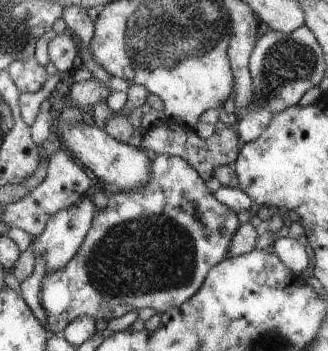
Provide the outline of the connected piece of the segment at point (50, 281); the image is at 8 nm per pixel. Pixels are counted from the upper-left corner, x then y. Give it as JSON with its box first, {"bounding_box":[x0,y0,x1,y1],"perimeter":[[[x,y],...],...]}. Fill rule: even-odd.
{"bounding_box":[39,155,240,335],"perimeter":[[[157,155],[154,163],[151,164],[151,178],[149,178],[149,182],[145,186],[133,188],[129,192],[127,190],[123,190],[123,192],[113,190],[113,194],[109,196],[107,206],[95,213],[89,232],[87,232],[77,252],[67,262],[67,266],[63,270],[49,270],[43,276],[39,298],[48,322],[46,331],[50,332],[51,335],[59,335],[79,316],[90,316],[95,320],[103,318],[103,320],[110,321],[113,318],[119,318],[123,314],[131,312],[131,310],[141,310],[141,308],[147,308],[148,306],[153,308],[155,312],[158,312],[158,316],[165,311],[171,310],[171,308],[181,306],[181,304],[191,299],[191,296],[194,296],[199,291],[199,288],[202,288],[206,276],[210,274],[211,268],[214,268],[215,264],[221,263],[223,259],[228,257],[231,240],[234,240],[235,232],[238,232],[240,226],[236,212],[233,212],[231,208],[227,208],[227,205],[221,204],[217,197],[209,192],[203,177],[189,161],[175,155]]]}

